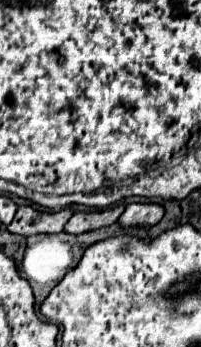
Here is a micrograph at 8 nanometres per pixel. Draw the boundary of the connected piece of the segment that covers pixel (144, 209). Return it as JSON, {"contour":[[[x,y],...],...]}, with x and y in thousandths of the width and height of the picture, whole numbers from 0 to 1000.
{"contour":[[[642,588],[582,646],[602,657],[751,657],[811,628],[811,611],[791,588]]]}

